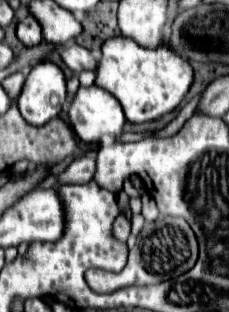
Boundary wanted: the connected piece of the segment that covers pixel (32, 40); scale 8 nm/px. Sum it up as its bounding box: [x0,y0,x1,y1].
[16,16,42,46]

